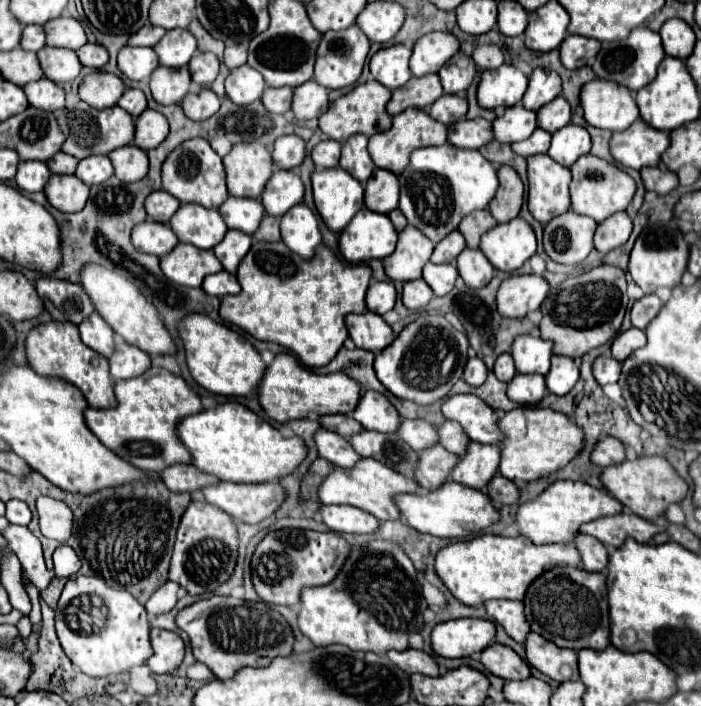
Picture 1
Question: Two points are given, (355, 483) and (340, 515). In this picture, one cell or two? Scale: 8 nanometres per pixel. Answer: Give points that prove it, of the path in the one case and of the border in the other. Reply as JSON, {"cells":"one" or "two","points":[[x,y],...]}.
{"cells":"two","points":[[321,504],[355,506],[356,508],[361,508],[362,510],[369,512],[370,514],[372,514],[372,516],[375,516],[380,522]]}

